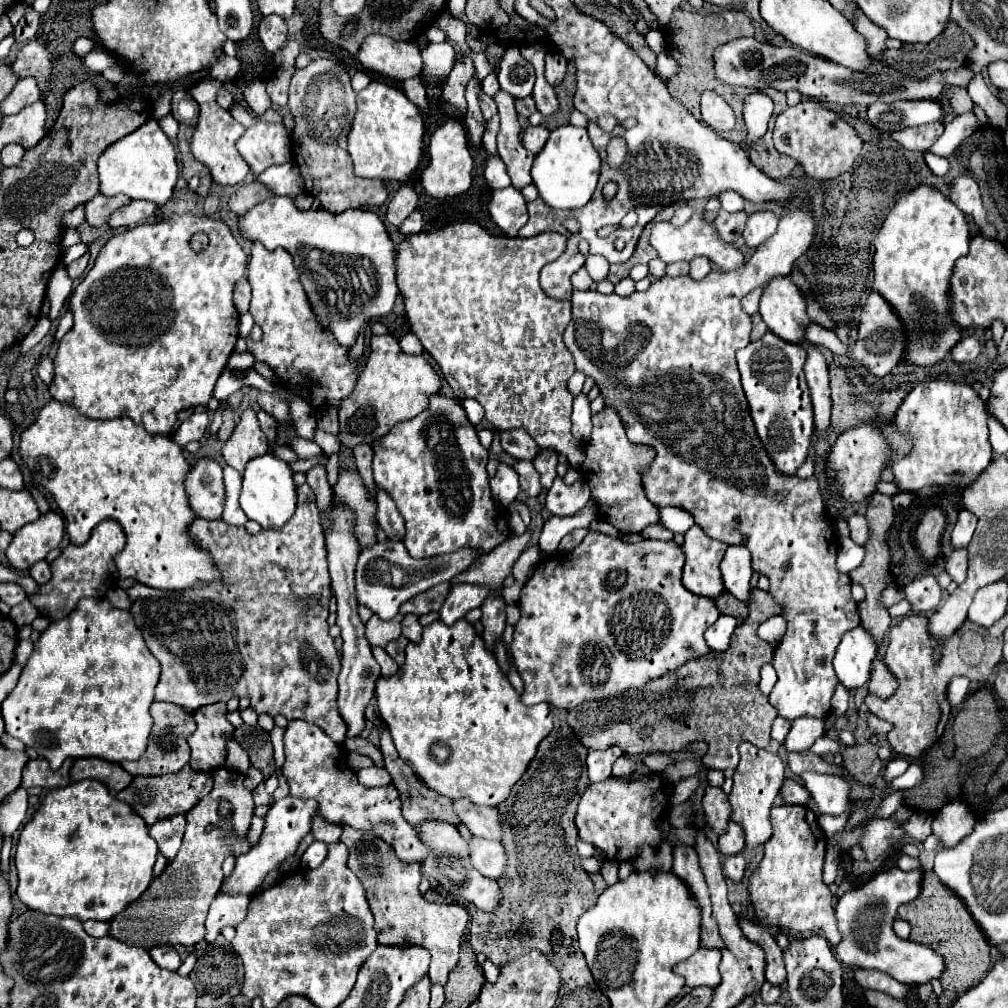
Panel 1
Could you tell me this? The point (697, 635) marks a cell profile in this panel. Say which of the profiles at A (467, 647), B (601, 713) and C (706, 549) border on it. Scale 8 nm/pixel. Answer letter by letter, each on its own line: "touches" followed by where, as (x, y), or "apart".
A: touches (535, 703)
B: touches (671, 670)
C: touches (683, 583)

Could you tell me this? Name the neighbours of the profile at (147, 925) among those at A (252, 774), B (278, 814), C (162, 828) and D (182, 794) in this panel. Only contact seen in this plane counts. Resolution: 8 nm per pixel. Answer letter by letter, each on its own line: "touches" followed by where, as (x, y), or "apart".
A: touches (244, 784)
B: touches (220, 886)
C: touches (182, 839)
D: touches (204, 796)

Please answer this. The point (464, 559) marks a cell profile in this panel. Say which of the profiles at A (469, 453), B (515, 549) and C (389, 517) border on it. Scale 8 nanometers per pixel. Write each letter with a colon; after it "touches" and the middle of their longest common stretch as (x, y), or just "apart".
A: touches (440, 554)
B: touches (468, 568)
C: touches (396, 540)

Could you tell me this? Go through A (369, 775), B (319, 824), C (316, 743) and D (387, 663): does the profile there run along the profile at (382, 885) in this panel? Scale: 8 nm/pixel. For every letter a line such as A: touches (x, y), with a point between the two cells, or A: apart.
A: apart
B: touches (341, 833)
C: touches (384, 841)
D: apart

